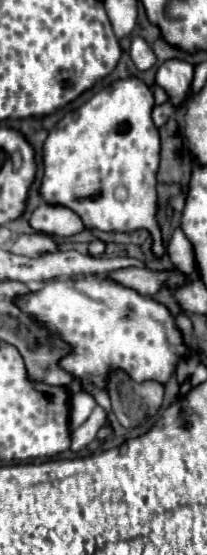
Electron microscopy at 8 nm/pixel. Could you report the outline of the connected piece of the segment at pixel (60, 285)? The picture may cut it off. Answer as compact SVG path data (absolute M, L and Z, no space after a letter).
M94 274L50 280L42 290L18 300L18 306L24 312L32 314L36 320L42 320L52 332L56 332L64 342L72 346L72 354L64 356L60 360L60 366L82 384L94 382L102 388L102 372L106 372L106 368L122 368L124 372L130 372L134 380L150 380L150 376L154 376L154 380L164 384L172 376L180 356L184 356L186 352L186 348L182 346L180 330L176 328L176 322L166 306L154 302L148 296L138 296L138 292L130 292L130 288L114 284L114 280L106 280L106 276Z

